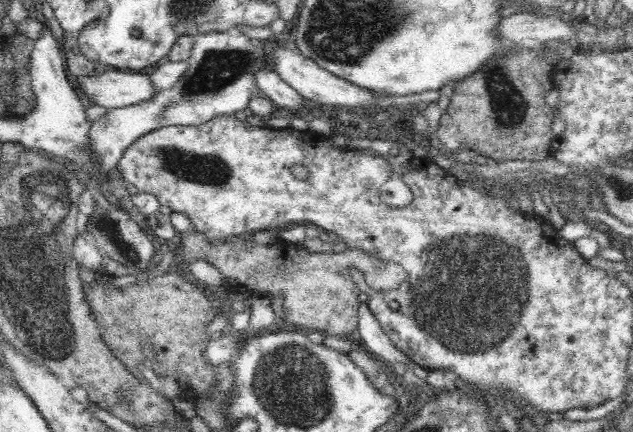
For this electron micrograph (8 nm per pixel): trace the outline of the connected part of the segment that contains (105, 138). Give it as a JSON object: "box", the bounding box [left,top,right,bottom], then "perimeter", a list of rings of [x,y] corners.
{"box":[89,32,267,171],"perimeter":[[[237,32],[200,33],[193,40],[192,55],[186,72],[171,88],[159,90],[147,101],[113,108],[90,127],[89,149],[100,161],[100,169],[109,171],[135,140],[152,130],[173,125],[201,125],[218,115],[233,115],[249,110],[253,96],[260,96],[254,75],[267,67],[264,43]]]}

